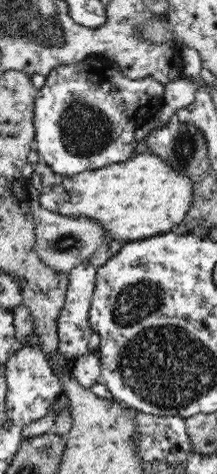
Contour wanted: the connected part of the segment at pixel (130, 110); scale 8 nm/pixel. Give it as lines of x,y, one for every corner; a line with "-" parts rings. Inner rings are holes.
92,55
84,65
65,65
48,73
46,85
37,90
33,125
35,148
40,160
56,174
72,177
88,170
98,170
132,158
138,145
135,130
139,121
146,121
158,113
164,104
164,85
153,77
127,78
120,67
110,59

